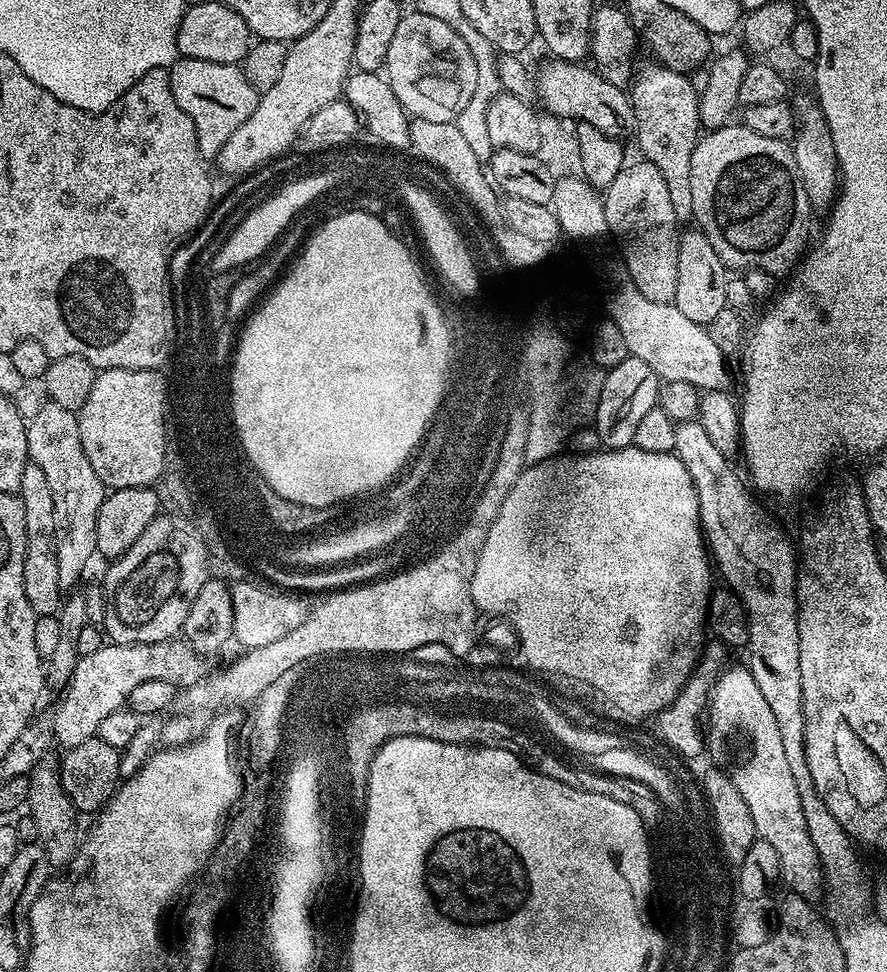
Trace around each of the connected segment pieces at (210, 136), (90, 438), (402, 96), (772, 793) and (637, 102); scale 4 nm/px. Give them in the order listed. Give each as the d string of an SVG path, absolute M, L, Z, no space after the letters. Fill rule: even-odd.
M180 58L172 65L168 77L174 102L178 102L178 106L186 110L190 122L194 122L198 150L205 158L217 156L222 146L226 146L226 138L230 138L230 134L234 134L234 130L238 130L256 109L258 93L250 82L246 82L243 67Z
M105 368L97 371L94 390L90 390L90 398L86 398L86 406L82 406L78 413L80 421L80 433L82 434L82 450L86 450L86 458L90 458L90 466L94 466L94 474L103 482L105 489L117 488L150 488L159 481L164 474L164 468L160 465L160 456L164 456L164 424L161 416L164 416L164 386L156 376L150 376L151 370L122 370L121 368Z
M415 10L401 15L398 30L384 59L386 79L409 117L426 122L451 124L474 98L478 66L472 45L465 42L446 22Z
M747 666L729 667L720 675L712 699L708 702L707 713L712 716L712 729L707 729L706 740L716 748L732 748L732 770L730 777L737 786L750 814L753 815L756 834L759 839L770 842L778 852L782 878L785 879L795 895L812 898L822 888L822 865L820 855L816 853L816 843L812 841L806 828L806 818L800 809L798 786L794 786L794 778L790 774L790 766L786 762L786 750L782 746L782 737L778 734L778 726L774 723L774 714L766 698L758 691L758 682L754 682L752 672Z
M652 62L641 72L639 69L635 73L630 84L630 99L636 119L634 139L640 143L640 152L644 155L641 157L647 163L658 166L662 178L666 178L670 202L674 202L677 225L687 225L693 219L690 158L694 158L694 146L702 135L698 114L700 97L685 73L675 72L659 62Z

